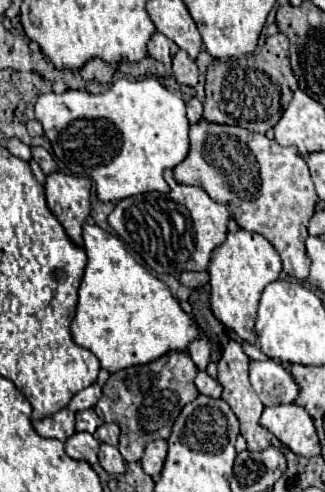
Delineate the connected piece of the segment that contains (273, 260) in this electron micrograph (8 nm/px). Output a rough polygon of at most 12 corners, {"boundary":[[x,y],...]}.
{"boundary":[[259,233],[211,253],[213,315],[255,345],[259,295],[282,271]]}

